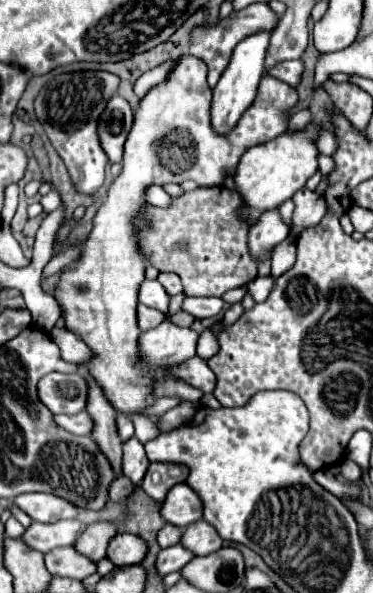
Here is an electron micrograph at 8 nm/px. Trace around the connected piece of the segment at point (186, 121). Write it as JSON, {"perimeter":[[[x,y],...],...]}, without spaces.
{"perimeter":[[[181,55],[175,63],[175,71],[169,73],[169,79],[151,87],[141,99],[125,141],[123,171],[109,187],[107,201],[95,215],[93,231],[83,245],[81,257],[75,261],[73,269],[63,273],[53,293],[63,307],[65,325],[93,349],[95,359],[85,363],[85,369],[97,377],[97,383],[117,411],[129,415],[153,401],[149,379],[133,367],[137,337],[141,333],[135,319],[135,307],[145,261],[137,251],[131,219],[139,213],[141,203],[145,201],[143,189],[151,183],[165,185],[181,183],[185,179],[193,179],[201,187],[223,185],[225,177],[237,167],[241,155],[249,147],[265,143],[287,129],[289,111],[297,101],[299,97],[293,87],[285,87],[279,79],[265,75],[245,117],[239,119],[229,135],[217,135],[209,119],[211,87],[207,85],[207,67],[203,59],[193,55]]]}

